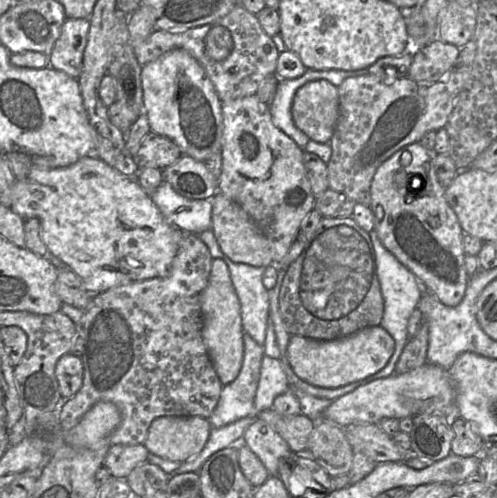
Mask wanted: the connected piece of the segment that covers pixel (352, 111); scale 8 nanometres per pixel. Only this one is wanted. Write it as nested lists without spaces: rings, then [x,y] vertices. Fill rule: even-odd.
[[[472,41],[460,49],[460,54],[450,72],[440,81],[419,84],[408,76],[383,80],[366,73],[346,78],[338,89],[339,116],[333,136],[329,142],[332,154],[327,164],[329,189],[343,194],[357,202],[361,193],[370,189],[377,168],[399,149],[419,142],[428,131],[445,127],[454,103],[469,79],[470,68],[475,55]]]

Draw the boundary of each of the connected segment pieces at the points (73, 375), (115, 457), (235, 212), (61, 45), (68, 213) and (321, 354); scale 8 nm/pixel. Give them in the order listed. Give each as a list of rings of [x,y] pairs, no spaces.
[[[73,354],[63,355],[55,367],[55,376],[63,400],[73,397],[83,383],[84,368],[81,358]]]
[[[112,445],[110,446],[103,466],[112,477],[125,480],[130,472],[139,464],[148,461],[149,451],[140,445]]]
[[[220,192],[211,198],[211,230],[221,251],[234,263],[244,263],[255,267],[266,268],[273,264],[273,243],[262,233],[249,215],[234,201]]]
[[[66,18],[48,56],[49,66],[78,79],[88,40],[89,19]]]
[[[94,154],[62,168],[45,169],[32,164],[28,176],[15,181],[11,199],[10,209],[24,220],[39,219],[48,256],[74,271],[91,297],[115,286],[166,277],[170,272],[182,231],[163,216],[136,179],[123,175]]]
[[[379,325],[330,341],[291,336],[287,347],[287,358],[300,379],[317,387],[337,388],[379,372],[388,364],[394,349],[393,338]]]

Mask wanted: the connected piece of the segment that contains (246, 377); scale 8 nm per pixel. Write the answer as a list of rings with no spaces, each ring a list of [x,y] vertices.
[[[249,334],[243,335],[244,355],[237,378],[222,387],[217,406],[208,418],[212,428],[220,428],[249,417],[260,379],[264,347]]]

